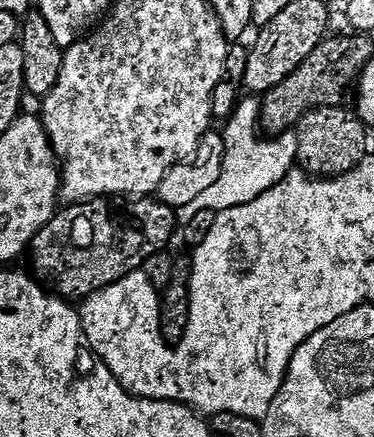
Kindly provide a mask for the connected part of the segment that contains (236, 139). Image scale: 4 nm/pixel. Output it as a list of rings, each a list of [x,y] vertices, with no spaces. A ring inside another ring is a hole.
[[[246,98],[238,108],[235,107],[233,114],[229,120],[225,123],[222,132],[226,136],[226,150],[230,158],[226,160],[232,160],[232,166],[236,164],[238,166],[238,172],[240,172],[240,182],[252,186],[253,198],[257,198],[258,195],[264,194],[268,190],[272,190],[282,179],[289,177],[289,174],[293,171],[295,164],[297,163],[298,144],[300,143],[299,135],[282,134],[273,138],[274,140],[260,140],[256,136],[256,130],[258,131],[258,121],[260,116],[259,101],[254,98]],[[254,172],[262,172],[264,176],[254,176]]]

